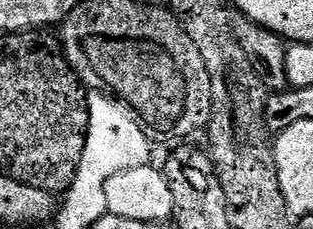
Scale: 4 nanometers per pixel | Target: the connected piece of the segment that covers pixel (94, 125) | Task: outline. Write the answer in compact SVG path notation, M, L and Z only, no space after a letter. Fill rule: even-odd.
M96 92L88 95L89 100L89 131L85 137L85 151L83 160L79 164L77 173L77 182L83 184L74 184L69 187L64 195L64 209L67 210L90 210L99 208L105 210L105 187L107 180L119 172L127 172L131 168L150 165L149 146L151 139L131 120L131 112L123 108L114 98L107 94L98 94Z

